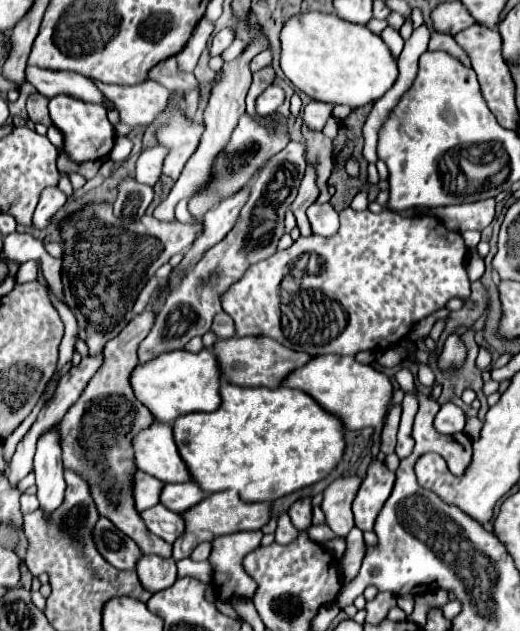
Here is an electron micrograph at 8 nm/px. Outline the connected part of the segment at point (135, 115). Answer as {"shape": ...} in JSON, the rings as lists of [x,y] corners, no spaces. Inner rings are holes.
{"shape":[[[157,81],[141,83],[139,87],[119,87],[119,85],[103,85],[97,83],[107,99],[115,103],[121,113],[119,123],[115,125],[115,135],[129,135],[137,125],[141,125],[141,117],[145,123],[153,123],[163,115],[169,103],[171,91],[165,89]]]}

